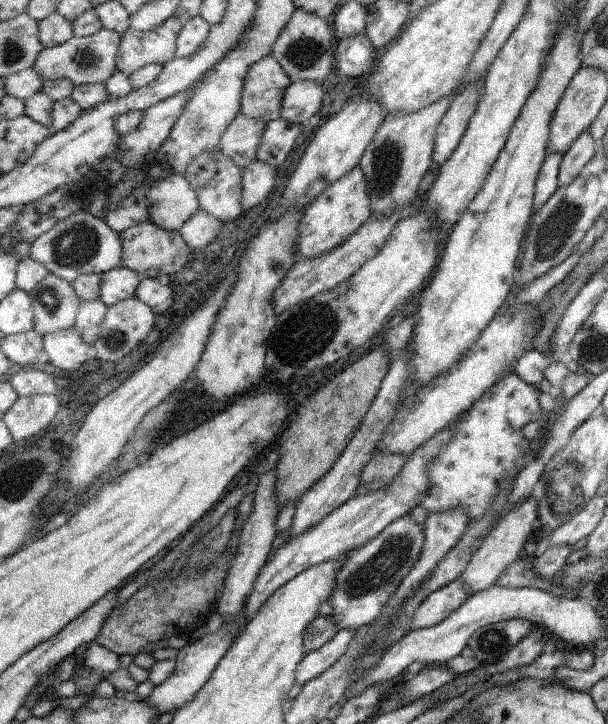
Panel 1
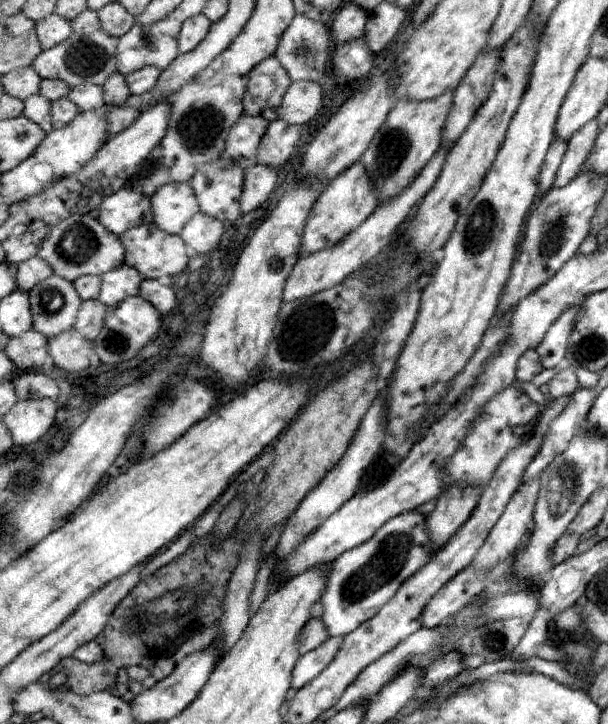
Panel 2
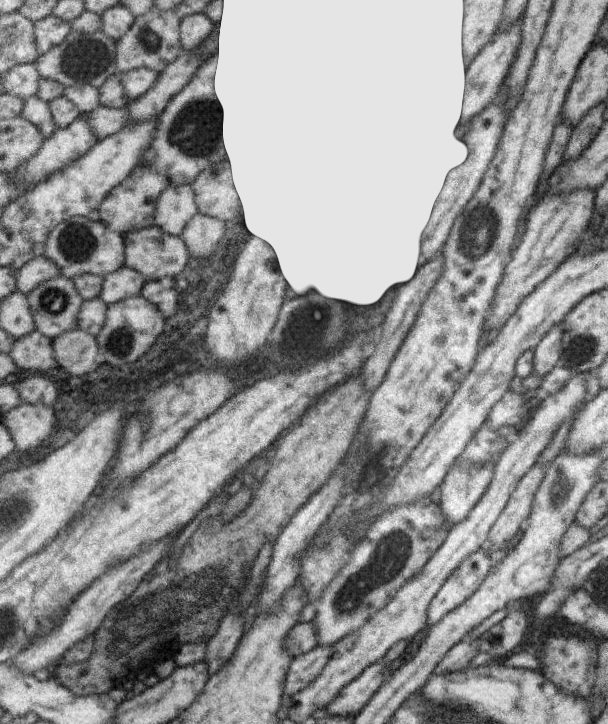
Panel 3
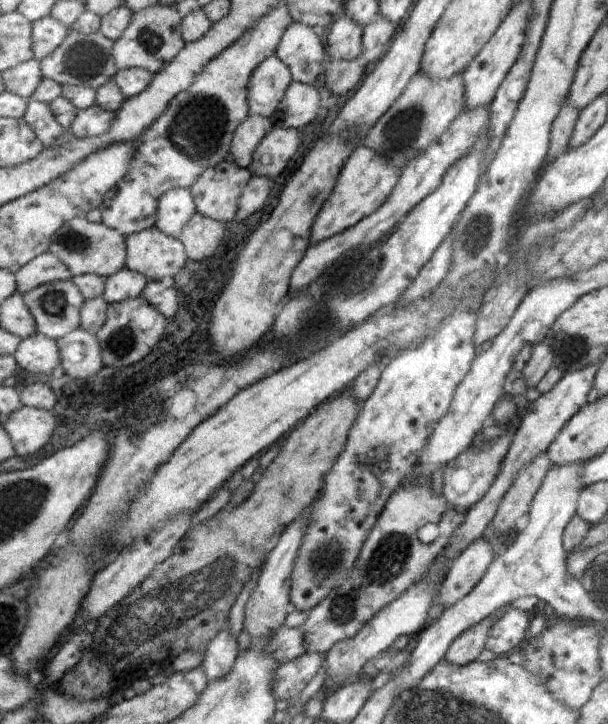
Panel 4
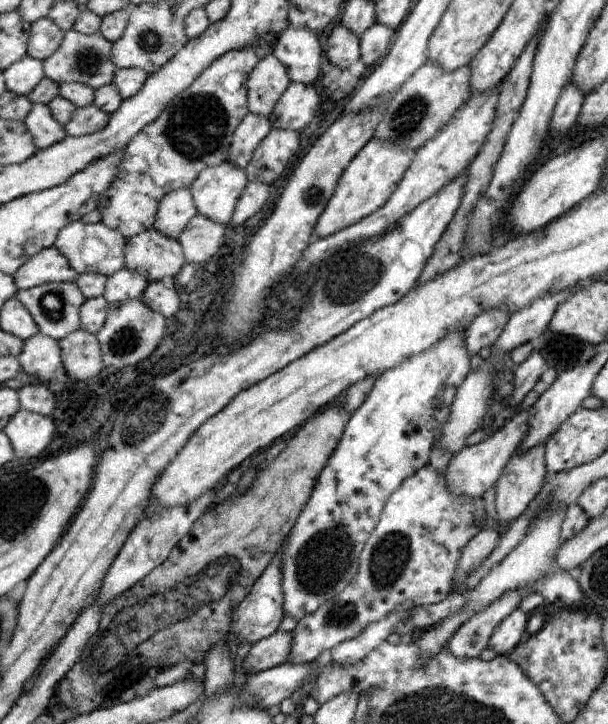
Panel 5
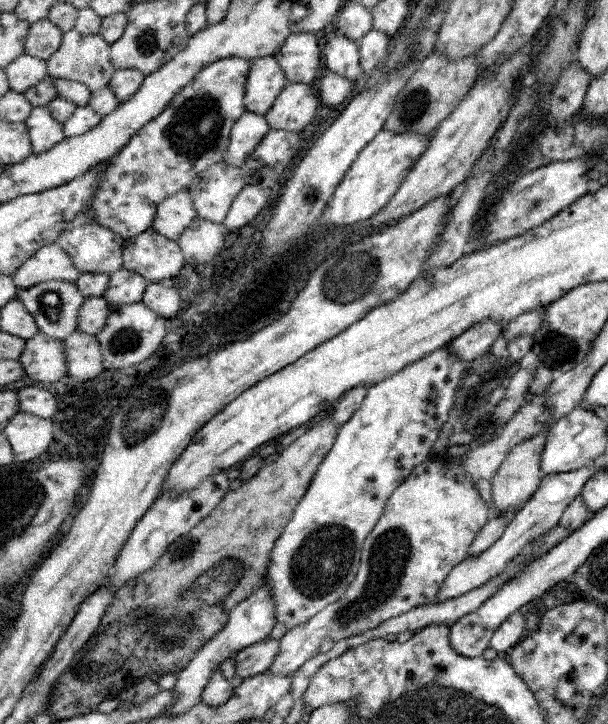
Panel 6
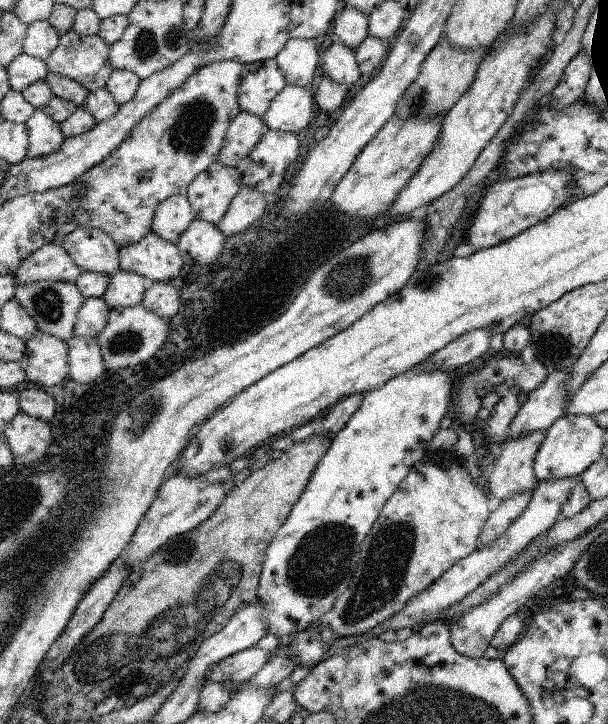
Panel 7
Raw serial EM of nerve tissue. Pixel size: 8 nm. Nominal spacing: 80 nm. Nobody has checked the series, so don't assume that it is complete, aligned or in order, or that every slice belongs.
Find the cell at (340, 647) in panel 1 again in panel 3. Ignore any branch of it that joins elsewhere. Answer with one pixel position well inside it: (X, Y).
(305, 669)

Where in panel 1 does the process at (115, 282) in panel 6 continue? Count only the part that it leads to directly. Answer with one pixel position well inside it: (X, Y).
(120, 284)

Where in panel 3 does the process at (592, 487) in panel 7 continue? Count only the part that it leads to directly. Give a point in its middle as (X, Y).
(598, 504)

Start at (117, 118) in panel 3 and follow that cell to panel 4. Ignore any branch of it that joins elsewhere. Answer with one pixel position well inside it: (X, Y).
(95, 121)

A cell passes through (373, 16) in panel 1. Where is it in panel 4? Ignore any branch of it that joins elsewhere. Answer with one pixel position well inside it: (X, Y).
(377, 39)

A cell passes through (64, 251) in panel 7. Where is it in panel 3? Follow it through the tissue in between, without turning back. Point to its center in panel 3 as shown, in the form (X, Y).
(43, 269)

